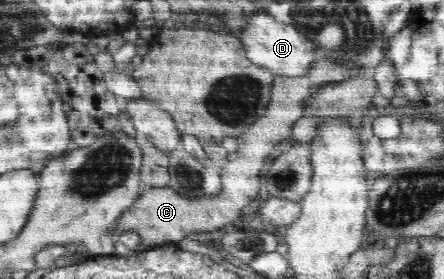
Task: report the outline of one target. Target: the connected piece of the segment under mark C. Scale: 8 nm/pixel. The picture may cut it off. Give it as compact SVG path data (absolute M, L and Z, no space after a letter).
M324 58L314 61L310 68L297 77L278 76L273 78L271 88L271 100L266 113L261 116L246 134L238 138L238 148L228 153L226 166L220 172L222 178L222 192L208 197L198 197L196 200L188 199L174 189L166 187L152 187L148 189L134 204L118 218L114 236L128 232L137 232L141 239L142 246L138 248L139 253L153 250L155 247L162 247L163 244L178 242L185 236L197 232L210 232L216 228L222 228L226 224L232 224L239 220L244 214L242 208L251 205L251 201L258 196L260 190L260 172L264 172L264 160L272 154L279 146L287 143L291 135L292 125L300 117L305 116L306 100L310 100L313 92L318 87L330 83L339 83L352 76L355 76L357 68L351 64L338 64Z

